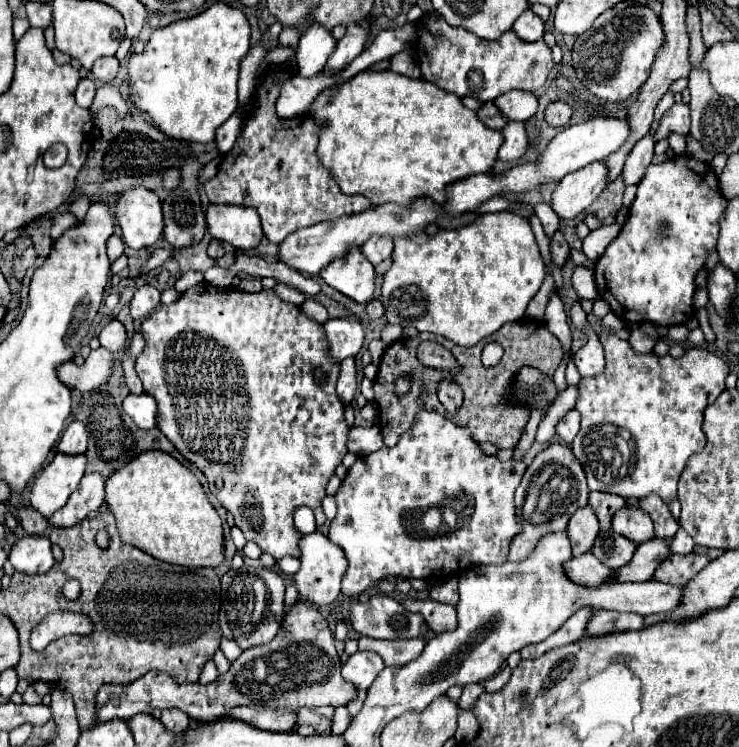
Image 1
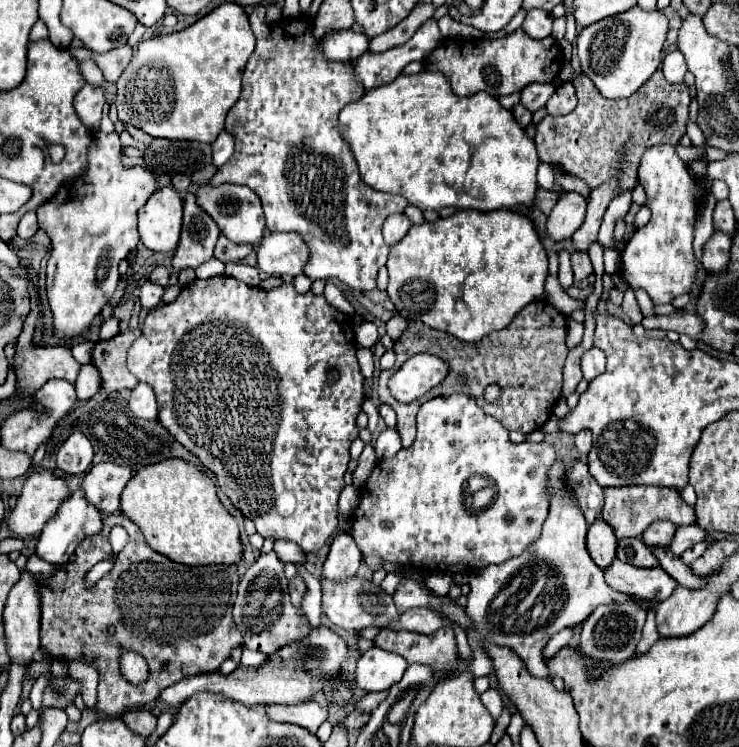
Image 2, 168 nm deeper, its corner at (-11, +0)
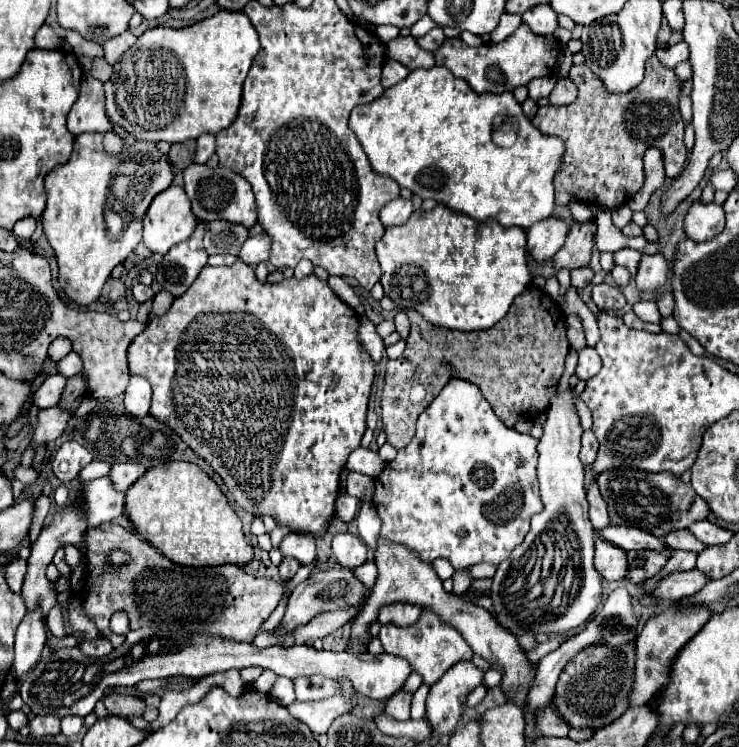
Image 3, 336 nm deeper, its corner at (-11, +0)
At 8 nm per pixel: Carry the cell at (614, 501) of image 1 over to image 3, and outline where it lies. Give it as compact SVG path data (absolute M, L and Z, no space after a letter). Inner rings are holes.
M613 467L611 471L599 473L597 485L609 505L611 525L639 527L659 539L663 539L663 535L671 531L687 529L695 521L707 519L711 511L707 503L699 499L691 483L683 483L679 477L671 473L649 473L649 471Z

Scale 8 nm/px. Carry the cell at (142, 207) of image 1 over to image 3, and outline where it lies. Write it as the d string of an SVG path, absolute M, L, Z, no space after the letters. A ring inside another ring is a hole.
M171 185L159 193L145 219L143 219L143 241L149 251L165 255L173 245L185 241L195 231L199 219L191 211L191 201L179 185Z

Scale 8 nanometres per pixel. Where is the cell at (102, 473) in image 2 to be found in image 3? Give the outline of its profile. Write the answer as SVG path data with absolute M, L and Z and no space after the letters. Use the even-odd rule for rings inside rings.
M119 463L119 465L113 465L109 477L113 479L115 487L119 491L127 491L147 469L139 463Z

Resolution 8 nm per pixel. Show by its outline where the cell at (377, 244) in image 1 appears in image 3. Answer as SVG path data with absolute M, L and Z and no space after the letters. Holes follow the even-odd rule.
M393 199L391 203L387 203L381 211L381 221L385 227L389 225L397 225L397 223L405 223L413 213L413 203L411 199Z

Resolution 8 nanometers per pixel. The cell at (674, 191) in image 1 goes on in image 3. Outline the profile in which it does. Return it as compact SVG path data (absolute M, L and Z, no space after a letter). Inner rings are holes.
M643 255L637 271L637 287L641 291L659 293L669 275L669 261L663 255Z

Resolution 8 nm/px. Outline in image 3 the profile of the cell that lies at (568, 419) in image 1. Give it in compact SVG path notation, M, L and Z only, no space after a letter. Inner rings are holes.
M585 431L583 433L583 445L581 445L581 453L579 459L583 461L583 465L593 465L595 457L597 457L597 449L599 449L599 441L595 437L593 431Z

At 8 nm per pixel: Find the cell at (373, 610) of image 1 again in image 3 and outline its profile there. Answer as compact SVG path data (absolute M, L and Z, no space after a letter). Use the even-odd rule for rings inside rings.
M327 569L327 571L315 571L309 579L305 579L303 583L299 583L293 589L293 595L289 595L287 599L287 607L285 607L285 615L277 627L277 631L293 631L301 625L307 625L313 617L321 615L323 611L333 611L333 609L343 609L353 605L355 601L359 601L363 597L363 585L361 581L355 579L355 575L349 569Z

